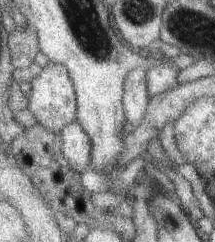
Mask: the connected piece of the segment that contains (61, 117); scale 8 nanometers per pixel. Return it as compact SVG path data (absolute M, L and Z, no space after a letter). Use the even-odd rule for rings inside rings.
M50 62L34 79L28 109L39 123L62 135L62 131L78 121L79 103L75 80L65 65Z

